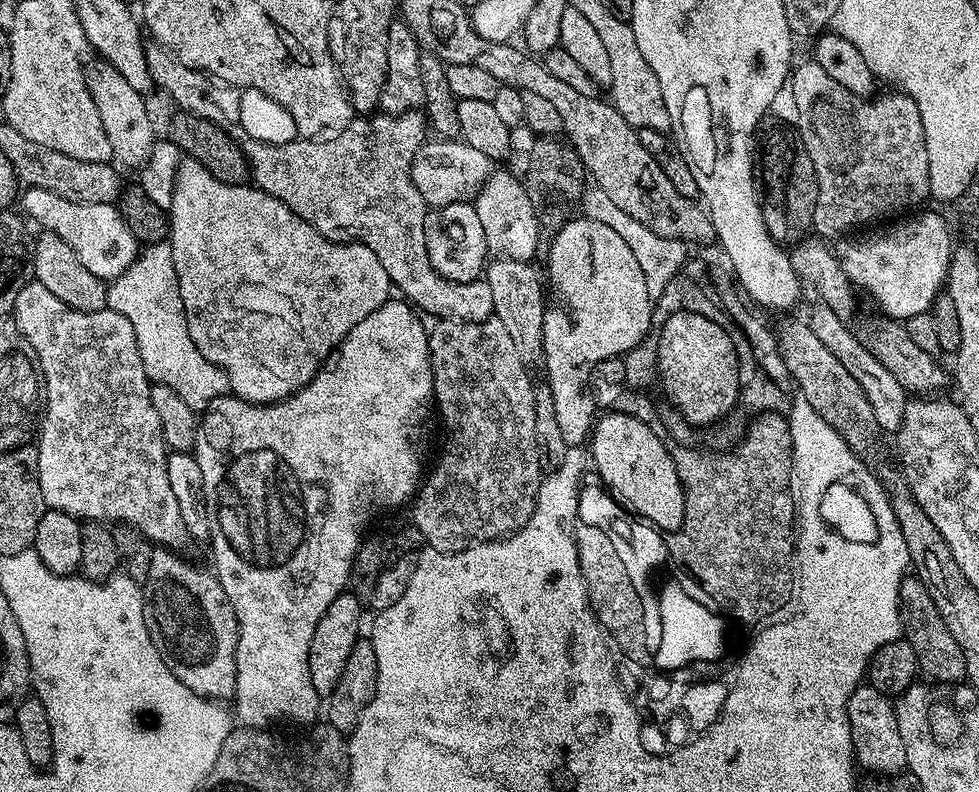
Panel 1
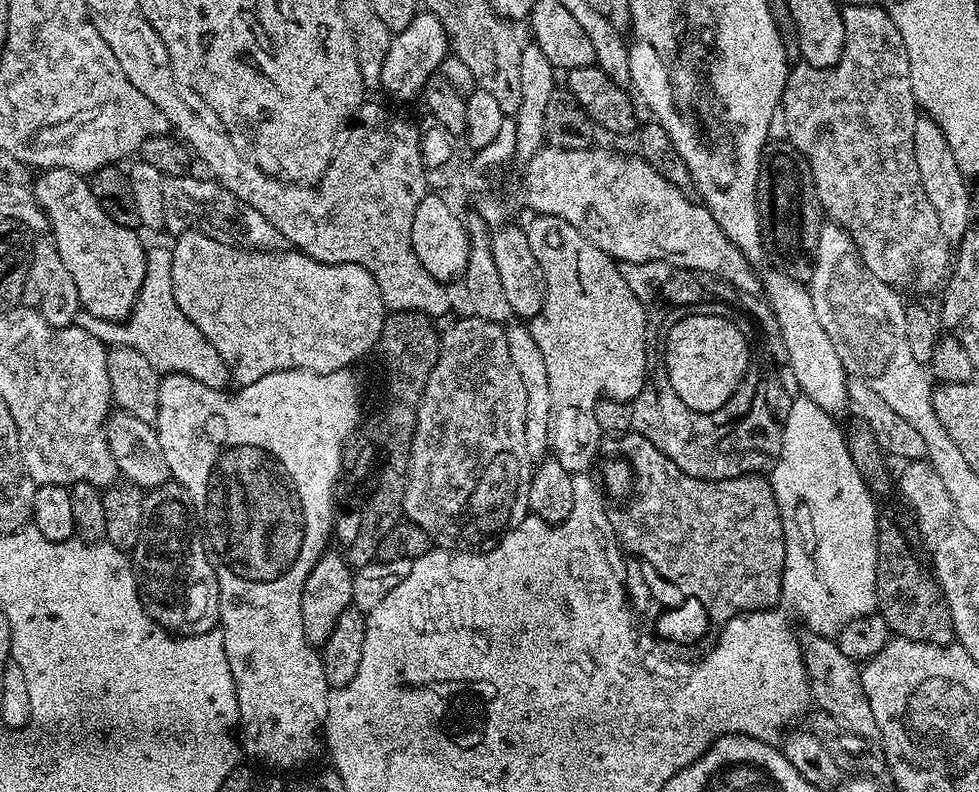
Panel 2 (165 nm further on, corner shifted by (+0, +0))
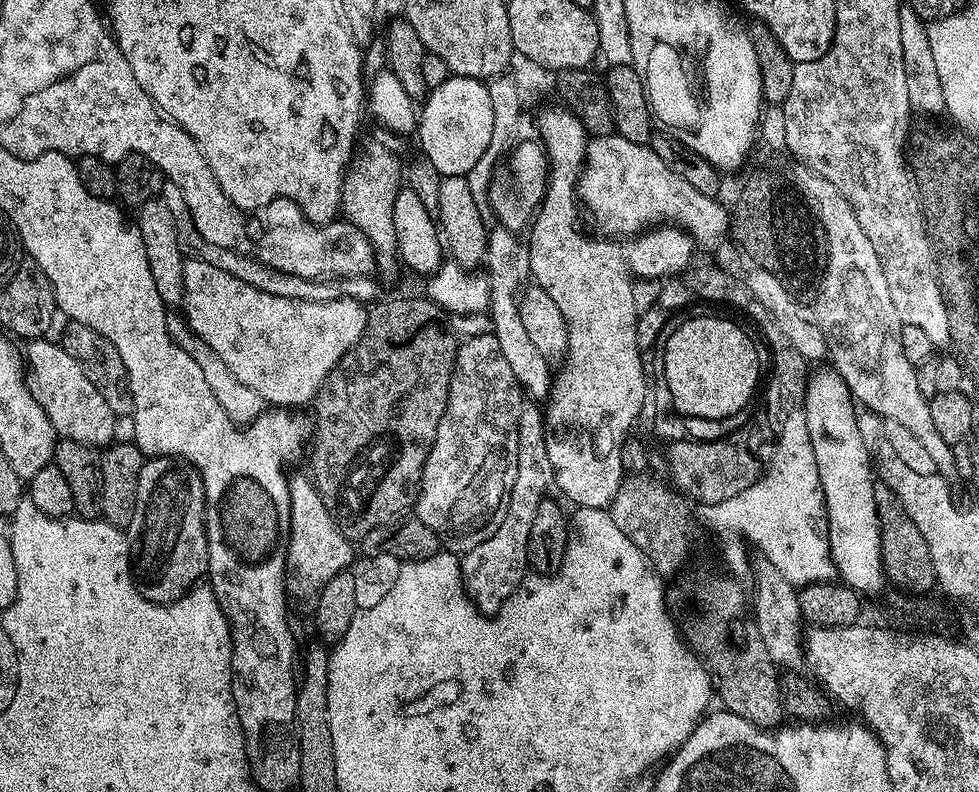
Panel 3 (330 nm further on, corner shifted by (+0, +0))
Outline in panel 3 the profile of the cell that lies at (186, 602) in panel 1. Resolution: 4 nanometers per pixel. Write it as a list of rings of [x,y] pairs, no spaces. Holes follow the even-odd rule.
[[[153,456],[145,459],[138,474],[138,502],[134,518],[126,529],[128,559],[136,588],[155,604],[171,604],[185,591],[205,579],[208,570],[208,535],[204,525],[204,483],[200,472],[187,460],[175,456]]]

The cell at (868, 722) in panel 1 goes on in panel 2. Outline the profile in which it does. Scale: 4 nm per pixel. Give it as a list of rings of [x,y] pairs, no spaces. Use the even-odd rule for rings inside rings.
[[[830,638],[813,639],[813,644],[806,648],[806,667],[808,669],[808,683],[810,685],[810,696],[814,701],[815,707],[819,711],[825,712],[831,718],[838,721],[840,726],[846,731],[852,733],[857,738],[872,738],[877,735],[876,719],[874,710],[870,708],[870,702],[866,696],[866,690],[862,686],[860,677],[860,668],[857,661],[846,658],[842,654],[839,643]]]

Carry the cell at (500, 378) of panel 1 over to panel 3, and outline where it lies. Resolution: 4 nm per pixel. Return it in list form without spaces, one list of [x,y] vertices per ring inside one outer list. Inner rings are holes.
[[[484,330],[481,336],[472,336],[465,344],[463,341],[457,347],[456,365],[450,382],[448,405],[442,414],[442,422],[438,422],[438,434],[434,438],[434,446],[426,458],[426,466],[422,470],[422,478],[420,479],[420,493],[417,494],[414,505],[415,519],[426,522],[426,526],[430,526],[430,530],[434,530],[434,534],[438,534],[441,545],[447,551],[453,554],[469,552],[474,546],[486,542],[494,534],[494,530],[498,530],[498,526],[502,526],[502,518],[506,518],[506,510],[510,506],[510,490],[514,490],[514,474],[518,474],[518,418],[522,414],[525,403],[520,383],[510,371],[510,365],[506,363],[506,357],[502,354],[502,346],[498,346],[498,338],[493,336],[491,331]]]

